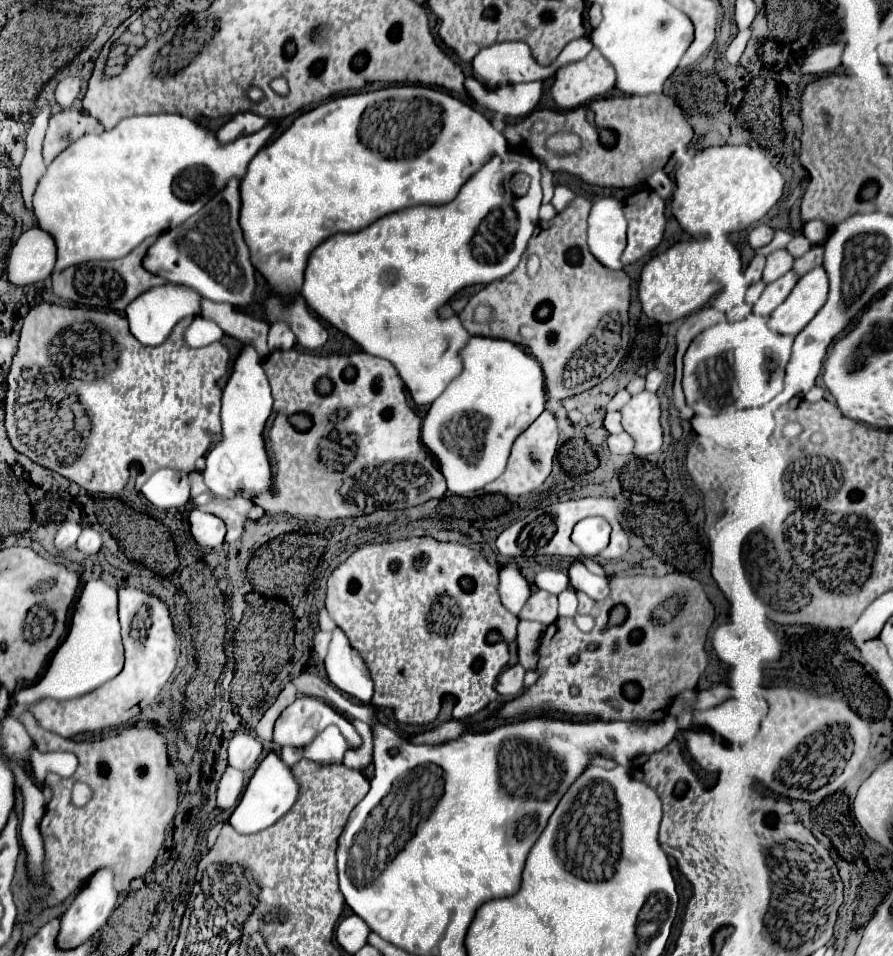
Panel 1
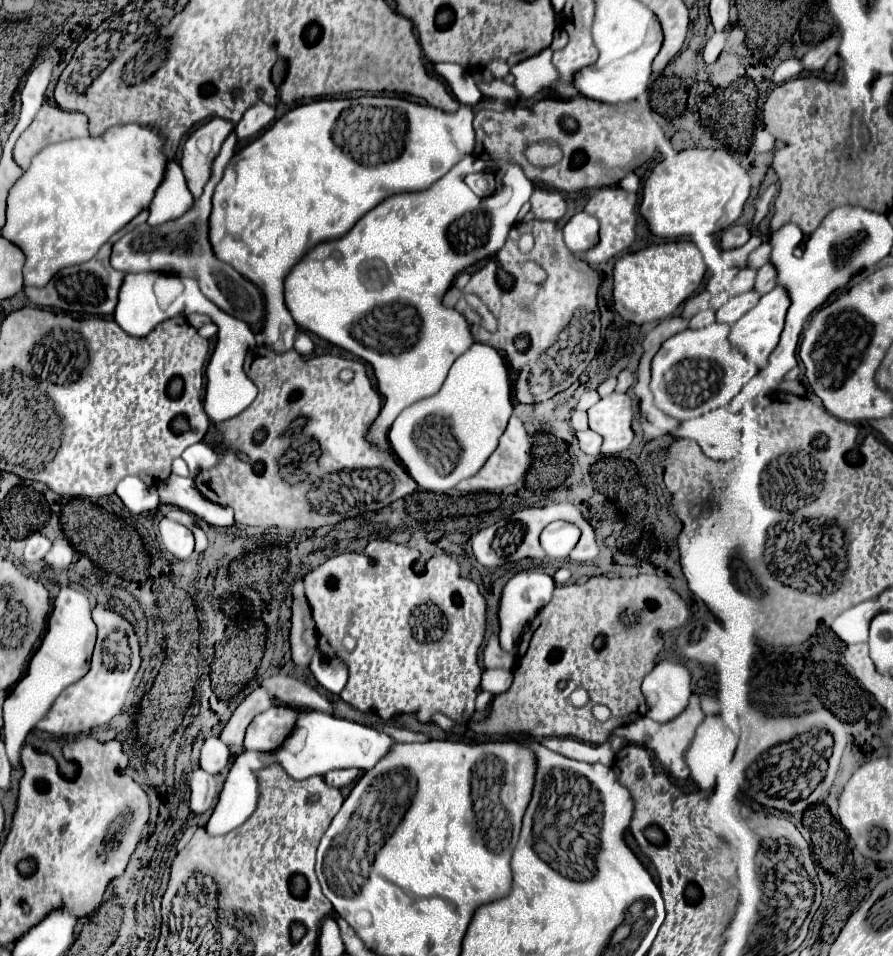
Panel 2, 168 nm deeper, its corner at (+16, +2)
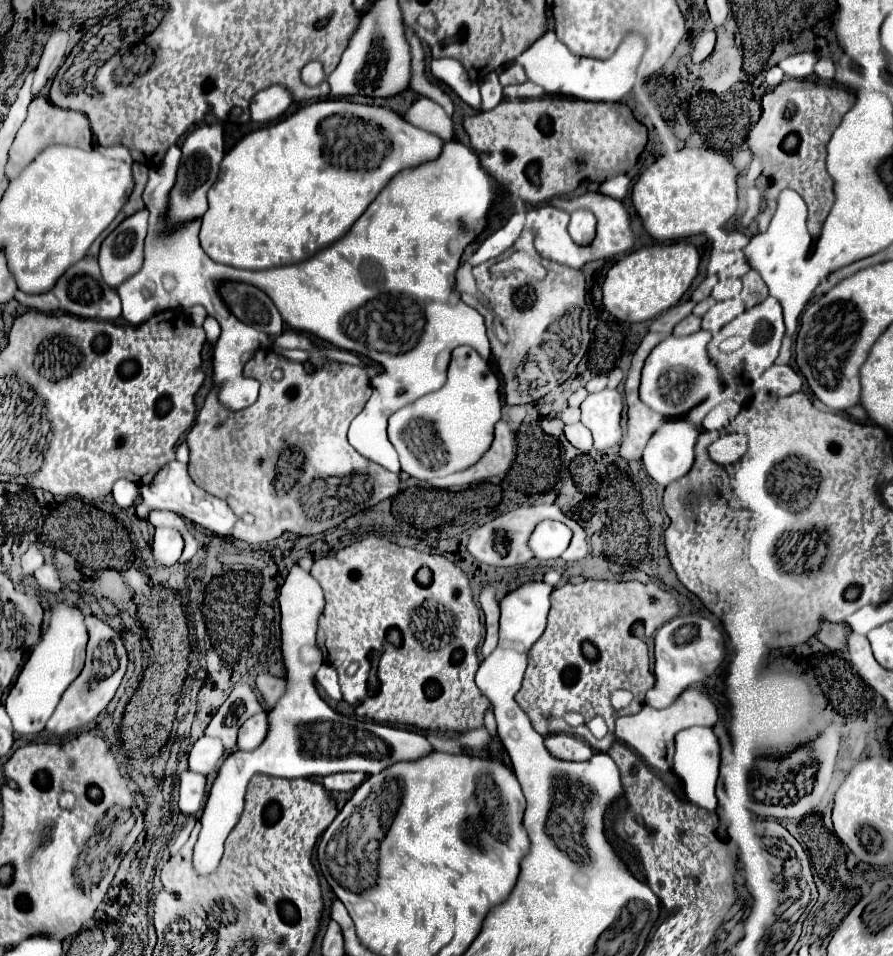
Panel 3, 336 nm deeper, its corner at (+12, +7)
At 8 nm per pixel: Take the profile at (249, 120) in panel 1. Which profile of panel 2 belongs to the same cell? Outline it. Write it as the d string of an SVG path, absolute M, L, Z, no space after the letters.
M212 118L210 122L196 128L184 142L180 166L184 170L190 192L200 196L204 184L210 178L212 160L218 156L222 142L232 134L234 124L224 118Z

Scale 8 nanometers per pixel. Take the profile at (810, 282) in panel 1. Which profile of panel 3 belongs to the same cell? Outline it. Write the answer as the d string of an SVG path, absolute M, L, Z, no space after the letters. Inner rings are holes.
M768 297L764 303L758 303L750 311L744 311L734 321L724 325L718 333L714 333L708 343L708 355L716 363L716 367L720 371L720 381L724 385L744 385L744 383L750 383L752 377L762 375L774 363L774 359L778 357L782 337L784 337L782 307L774 297ZM732 335L742 339L742 347L738 347L736 351L730 351L730 353L720 351L718 345Z

